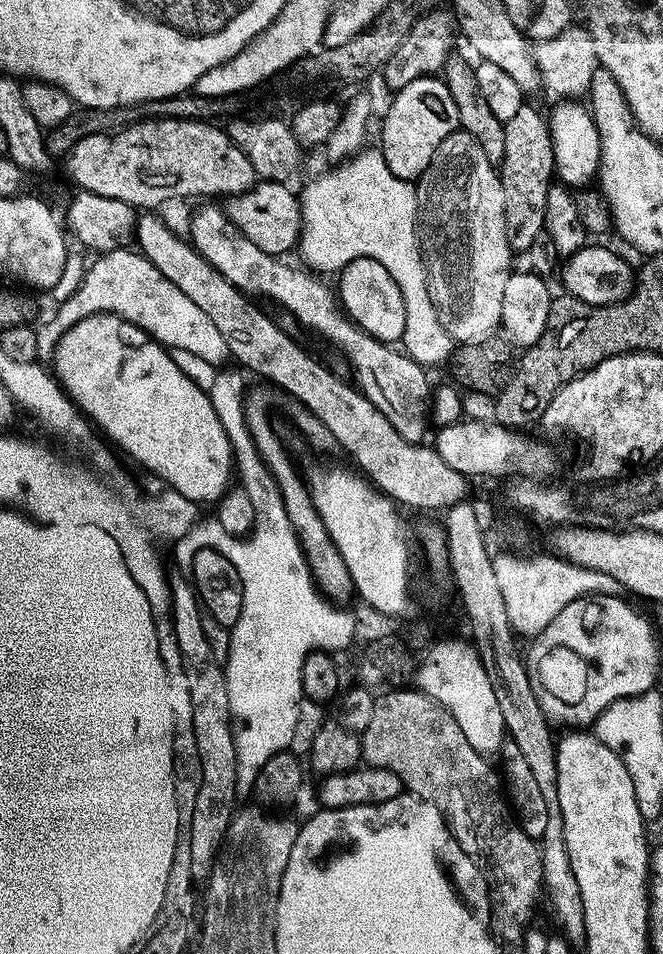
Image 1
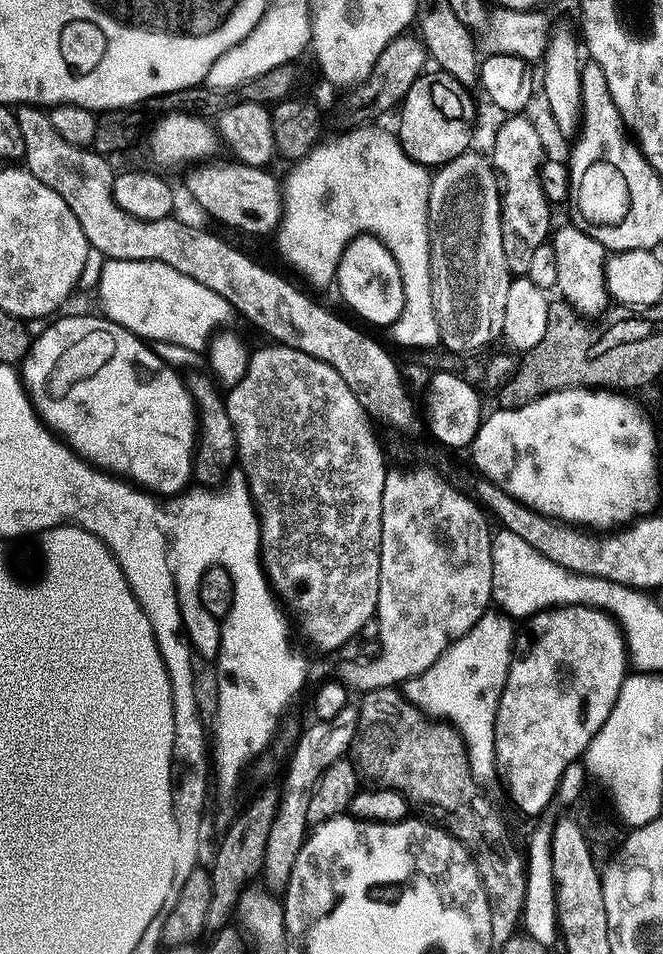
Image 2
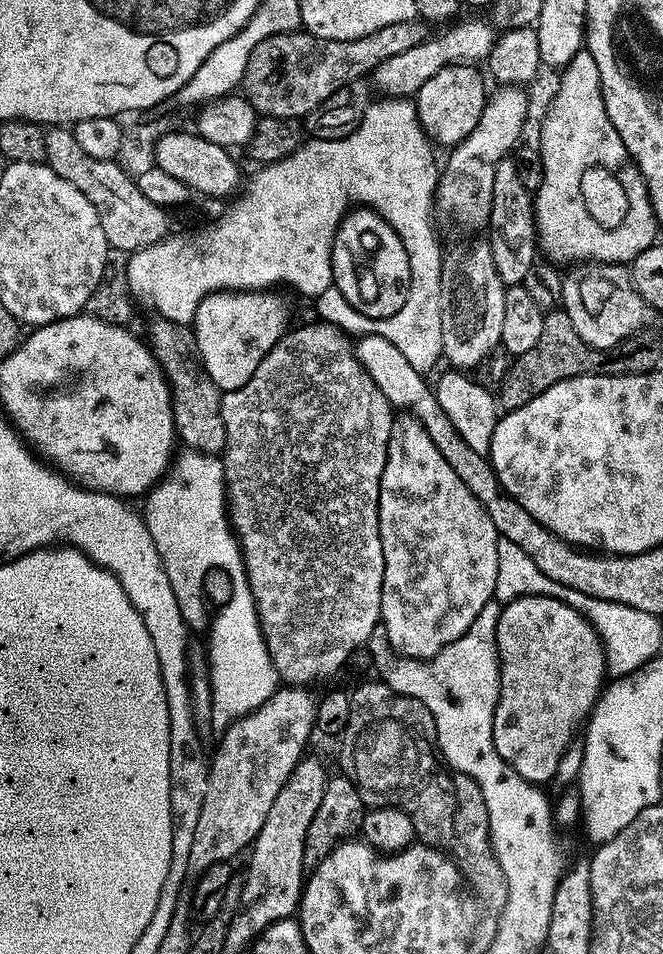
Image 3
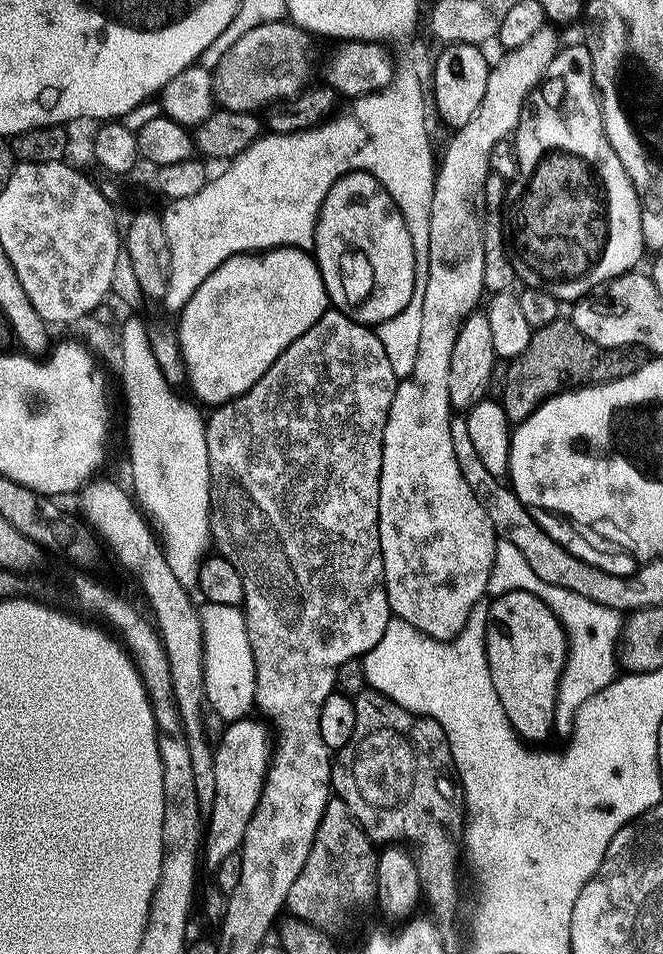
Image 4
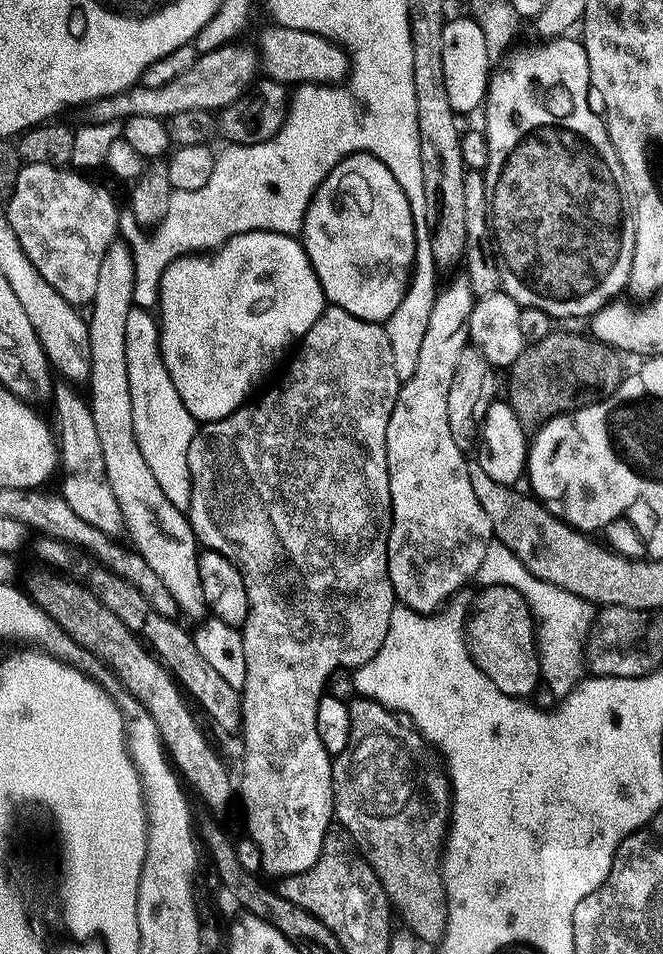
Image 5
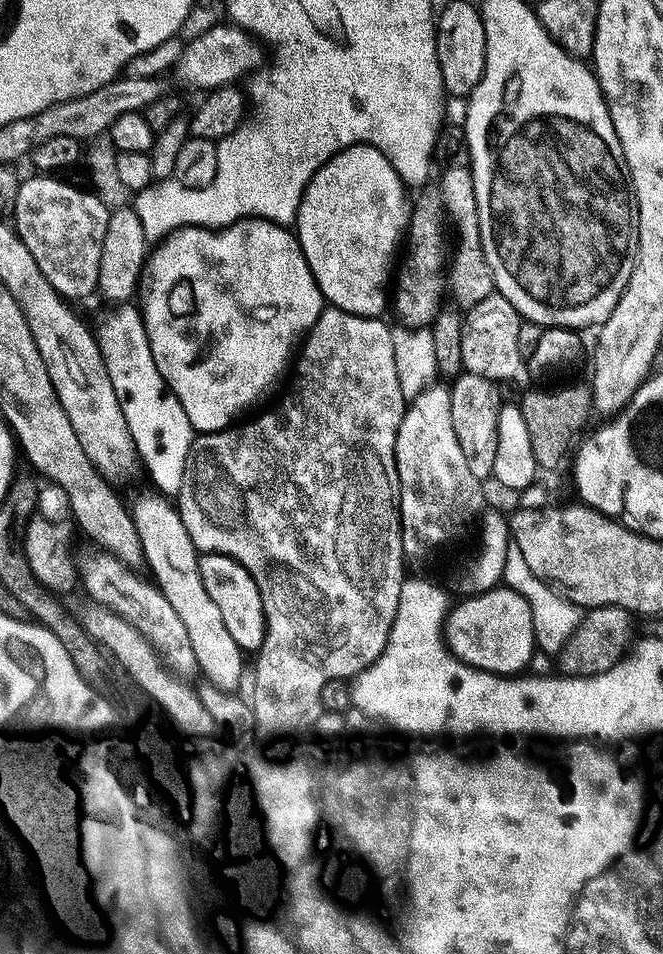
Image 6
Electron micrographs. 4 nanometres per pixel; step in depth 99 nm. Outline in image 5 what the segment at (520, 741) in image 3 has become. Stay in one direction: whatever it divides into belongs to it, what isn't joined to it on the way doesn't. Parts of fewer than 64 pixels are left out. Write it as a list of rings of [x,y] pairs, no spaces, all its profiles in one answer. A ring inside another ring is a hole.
[[[485,588],[479,593],[474,607],[470,612],[468,622],[468,647],[472,650],[472,657],[476,660],[476,665],[498,686],[498,690],[515,700],[527,701],[532,698],[542,684],[540,675],[540,646],[536,634],[536,619],[532,616],[532,607],[518,594],[509,588]]]

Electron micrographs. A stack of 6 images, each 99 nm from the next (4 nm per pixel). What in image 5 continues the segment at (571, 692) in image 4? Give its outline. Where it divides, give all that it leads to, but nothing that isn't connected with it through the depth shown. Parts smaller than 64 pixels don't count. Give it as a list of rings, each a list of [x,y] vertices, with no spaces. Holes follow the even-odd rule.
[[[493,542],[490,550],[486,550],[486,559],[482,562],[482,570],[476,575],[475,583],[480,584],[481,589],[509,588],[526,598],[526,602],[532,607],[532,616],[536,619],[543,687],[548,687],[549,694],[557,696],[557,701],[563,702],[585,679],[588,644],[597,622],[597,605],[550,582],[542,582],[542,578],[530,574],[522,561],[499,542]]]

